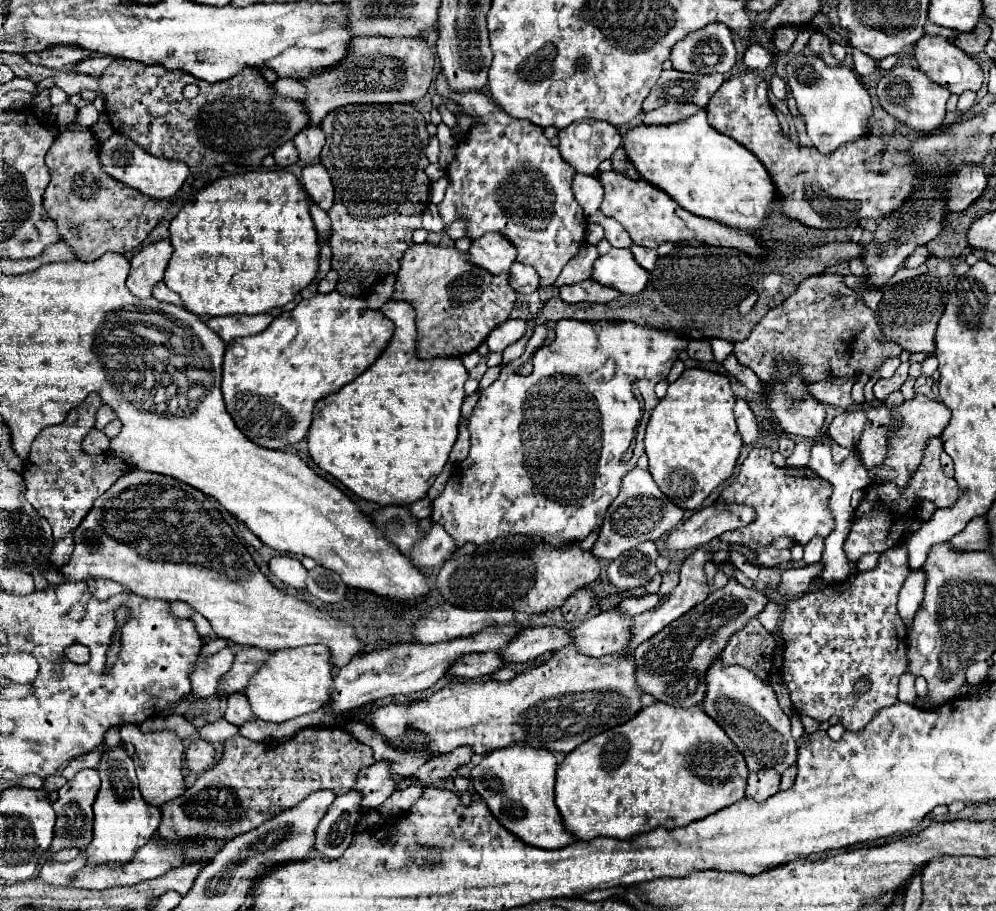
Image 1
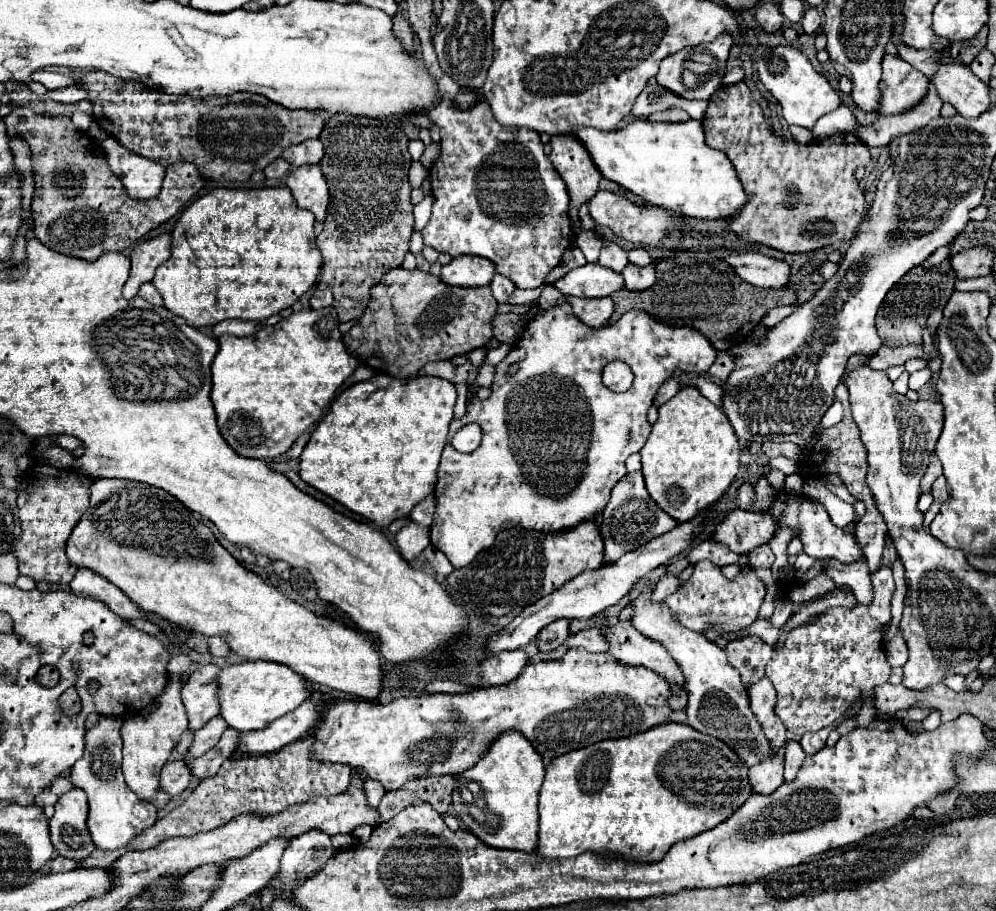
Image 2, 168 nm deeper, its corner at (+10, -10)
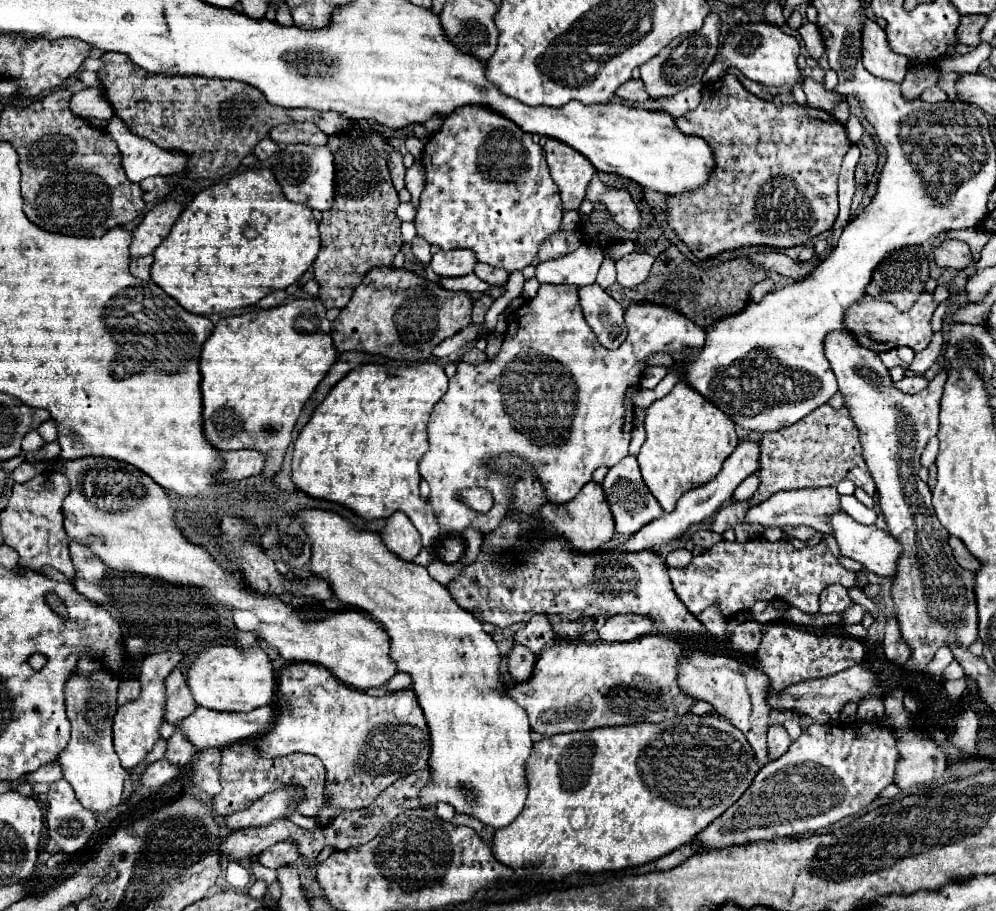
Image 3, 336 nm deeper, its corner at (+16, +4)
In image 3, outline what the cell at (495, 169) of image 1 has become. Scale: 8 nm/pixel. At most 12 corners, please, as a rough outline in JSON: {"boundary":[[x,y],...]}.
{"boundary":[[488,106],[424,146],[414,224],[514,272],[560,230],[542,146]]}

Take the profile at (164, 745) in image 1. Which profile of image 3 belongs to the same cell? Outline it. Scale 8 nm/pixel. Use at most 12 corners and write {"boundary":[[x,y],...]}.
{"boundary":[[180,652],[142,660],[142,694],[114,716],[114,750],[134,770],[160,740],[164,680]]}

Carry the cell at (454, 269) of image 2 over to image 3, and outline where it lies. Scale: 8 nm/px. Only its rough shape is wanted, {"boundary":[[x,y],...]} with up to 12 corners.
{"boundary":[[440,250],[432,256],[438,276],[464,276],[476,266],[472,250]]}

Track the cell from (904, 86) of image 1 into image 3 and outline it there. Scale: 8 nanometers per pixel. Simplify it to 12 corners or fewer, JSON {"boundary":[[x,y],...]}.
{"boundary":[[868,18],[862,60],[868,72],[902,84],[910,60],[892,52],[886,32]]}

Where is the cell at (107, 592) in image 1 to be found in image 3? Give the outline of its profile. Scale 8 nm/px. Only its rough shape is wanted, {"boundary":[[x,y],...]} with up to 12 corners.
{"boundary":[[70,542],[76,578],[102,586],[106,568],[98,556]]}

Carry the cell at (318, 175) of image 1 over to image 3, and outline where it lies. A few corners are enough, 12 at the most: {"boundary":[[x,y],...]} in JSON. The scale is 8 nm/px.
{"boundary":[[282,146],[272,172],[290,202],[328,210],[334,164],[326,146]]}

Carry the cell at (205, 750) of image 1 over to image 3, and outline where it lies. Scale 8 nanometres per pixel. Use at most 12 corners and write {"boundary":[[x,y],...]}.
{"boundary":[[166,758],[152,762],[142,784],[160,788],[180,774]]}

